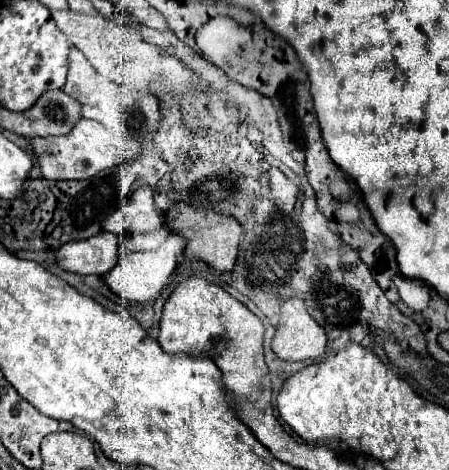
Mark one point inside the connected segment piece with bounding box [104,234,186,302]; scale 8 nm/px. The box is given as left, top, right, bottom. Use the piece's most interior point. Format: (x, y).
(139, 276)

